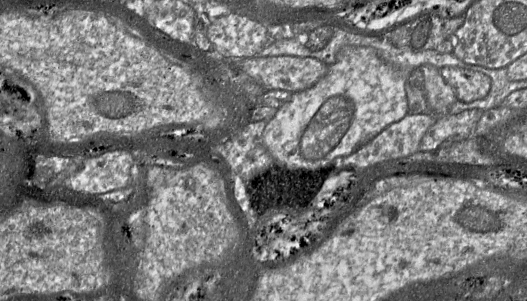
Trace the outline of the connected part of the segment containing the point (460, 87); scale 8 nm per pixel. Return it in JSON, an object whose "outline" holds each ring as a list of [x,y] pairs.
{"outline":[[[451,66],[440,68],[440,72],[460,101],[483,99],[491,89],[490,77],[481,72]]]}

